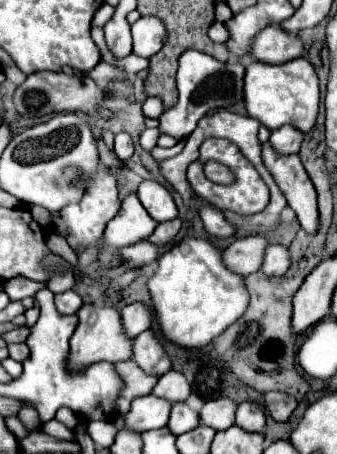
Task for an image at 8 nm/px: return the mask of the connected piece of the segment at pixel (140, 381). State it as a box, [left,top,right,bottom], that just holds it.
[114,360,156,416]

